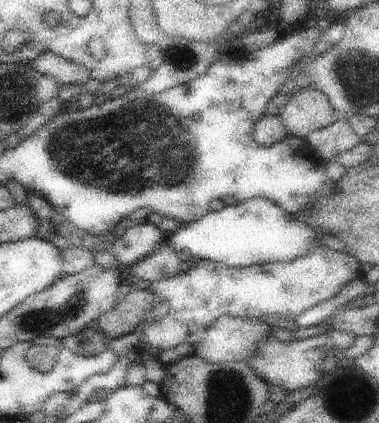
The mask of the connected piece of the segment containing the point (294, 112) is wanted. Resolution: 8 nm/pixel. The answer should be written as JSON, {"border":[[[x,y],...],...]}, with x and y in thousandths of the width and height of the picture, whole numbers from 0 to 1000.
{"border":[[[815,201],[778,217],[765,229],[765,236],[755,243],[739,272],[765,319],[807,329],[826,312],[850,307],[850,303],[860,303],[860,298],[876,293],[887,284],[884,267],[881,253],[865,236],[865,229],[834,206]]]}

